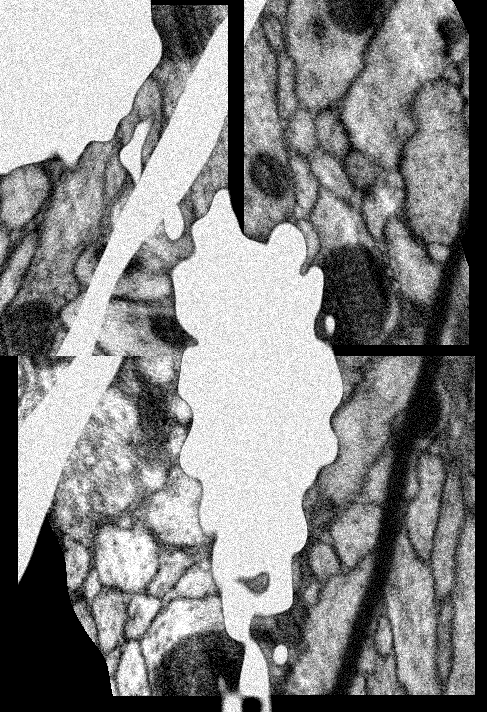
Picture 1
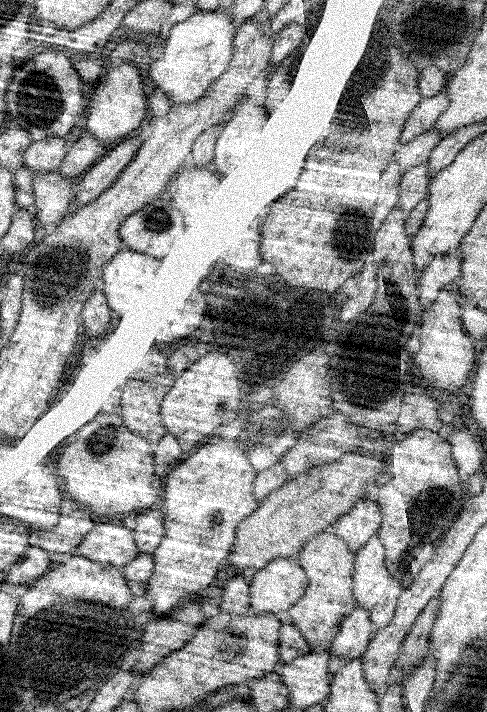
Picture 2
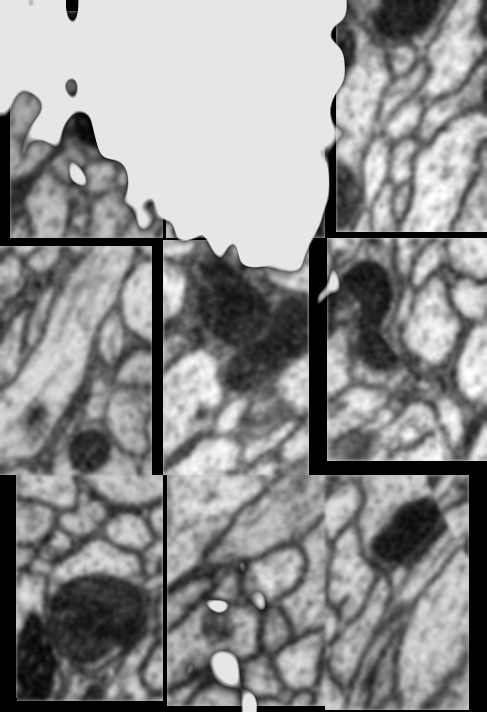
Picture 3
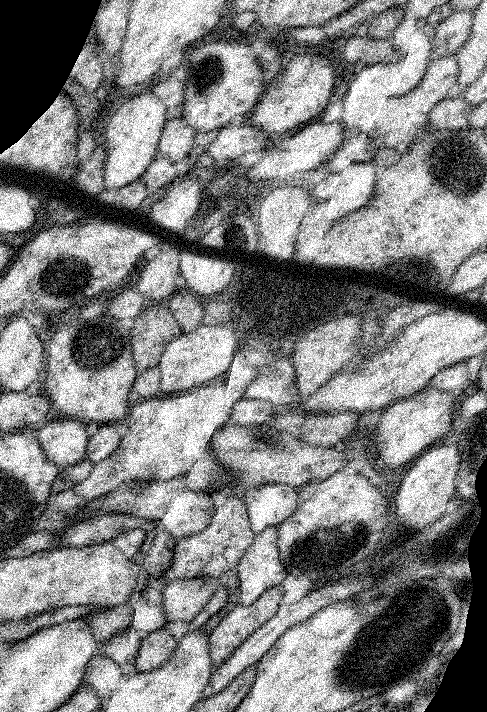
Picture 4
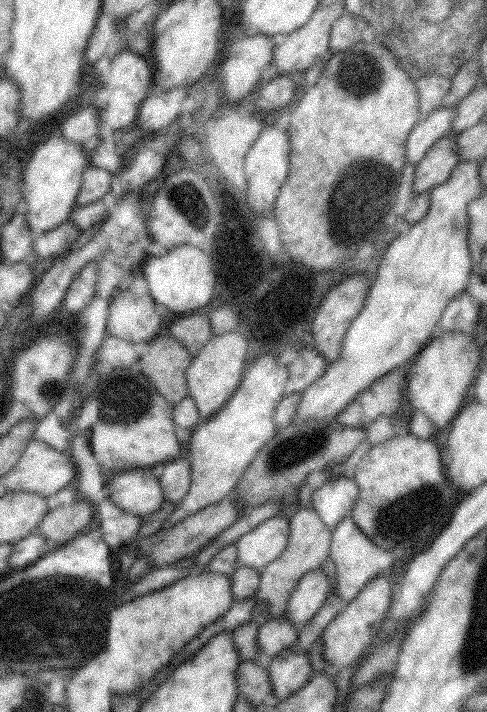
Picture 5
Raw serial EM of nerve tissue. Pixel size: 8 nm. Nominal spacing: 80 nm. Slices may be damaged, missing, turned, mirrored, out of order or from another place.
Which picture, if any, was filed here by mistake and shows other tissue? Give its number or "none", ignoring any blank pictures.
none

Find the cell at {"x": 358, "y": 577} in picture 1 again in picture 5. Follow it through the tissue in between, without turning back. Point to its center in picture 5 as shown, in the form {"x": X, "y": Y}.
{"x": 128, "y": 646}

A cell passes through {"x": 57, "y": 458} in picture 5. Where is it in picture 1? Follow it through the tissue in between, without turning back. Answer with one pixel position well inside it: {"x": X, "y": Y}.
{"x": 128, "y": 560}

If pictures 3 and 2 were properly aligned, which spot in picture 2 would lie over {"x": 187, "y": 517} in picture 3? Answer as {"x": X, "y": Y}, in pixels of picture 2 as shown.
{"x": 196, "y": 521}

